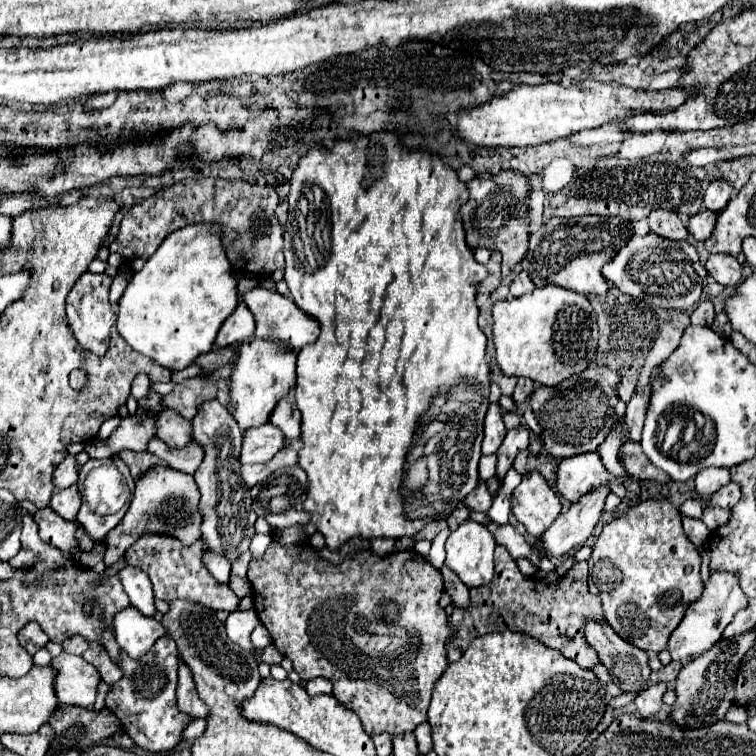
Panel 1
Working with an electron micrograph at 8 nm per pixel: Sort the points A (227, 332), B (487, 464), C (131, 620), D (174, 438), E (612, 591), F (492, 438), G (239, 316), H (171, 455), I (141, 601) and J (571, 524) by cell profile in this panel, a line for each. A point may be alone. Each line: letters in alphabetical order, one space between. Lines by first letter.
A G
B
C
D
E
F
H
I
J

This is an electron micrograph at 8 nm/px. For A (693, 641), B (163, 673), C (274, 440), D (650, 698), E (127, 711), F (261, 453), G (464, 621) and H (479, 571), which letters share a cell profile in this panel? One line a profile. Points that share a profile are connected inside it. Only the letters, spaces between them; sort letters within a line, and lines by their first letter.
A
B E
C F
D
G
H

